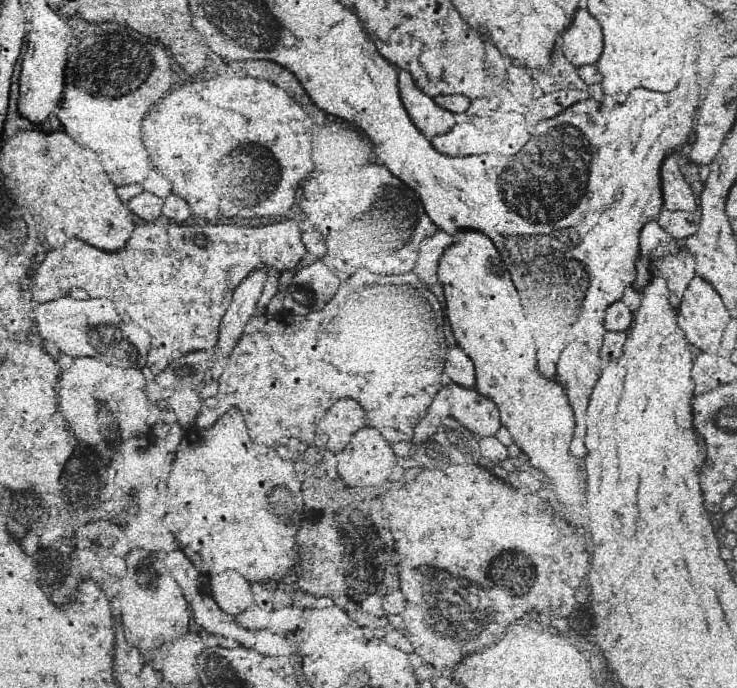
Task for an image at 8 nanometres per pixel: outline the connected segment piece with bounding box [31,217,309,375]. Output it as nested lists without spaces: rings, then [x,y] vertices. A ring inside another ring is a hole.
[[[305,217],[297,219],[283,219],[267,225],[257,227],[239,227],[229,223],[207,223],[207,225],[179,225],[169,219],[157,221],[153,225],[137,227],[131,241],[115,253],[107,253],[95,249],[79,239],[71,239],[61,249],[51,249],[43,263],[39,263],[33,285],[31,285],[31,299],[33,303],[45,303],[59,297],[67,297],[73,289],[83,289],[91,297],[105,297],[113,303],[115,311],[135,327],[143,327],[149,333],[151,349],[149,349],[149,365],[151,371],[157,375],[165,369],[171,361],[179,359],[185,353],[197,349],[209,349],[217,343],[217,329],[221,317],[225,315],[231,295],[235,287],[255,269],[275,267],[285,269],[289,265],[297,265],[305,257],[305,241],[303,231],[309,227]]]

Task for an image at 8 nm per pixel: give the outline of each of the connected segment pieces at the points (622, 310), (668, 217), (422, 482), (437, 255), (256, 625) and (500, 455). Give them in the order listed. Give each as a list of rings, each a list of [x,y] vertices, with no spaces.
[[[615,301],[607,307],[605,311],[605,327],[609,331],[625,331],[633,321],[633,313],[621,303],[621,301]]]
[[[659,209],[655,221],[675,241],[687,239],[699,227],[699,215],[697,213],[689,215],[689,213],[675,213],[675,211],[667,211],[667,209]]]
[[[479,465],[447,467],[445,471],[423,469],[415,477],[415,481],[411,481],[407,487],[403,487],[399,491],[387,491],[385,513],[389,515],[391,535],[393,535],[393,541],[397,545],[397,551],[401,555],[401,561],[397,565],[397,577],[399,577],[399,589],[405,597],[405,609],[401,611],[399,619],[405,623],[405,631],[409,631],[409,643],[413,645],[413,649],[421,655],[421,659],[425,663],[429,663],[437,669],[447,669],[453,663],[457,663],[461,657],[495,643],[527,611],[539,611],[539,613],[543,611],[547,615],[567,615],[569,609],[575,605],[573,593],[589,569],[589,553],[585,549],[586,538],[583,528],[573,527],[565,519],[559,519],[555,515],[555,511],[539,497],[515,493],[505,481],[499,481],[495,475],[491,475],[489,471],[485,471]]]
[[[437,231],[435,235],[427,237],[423,243],[421,243],[421,253],[419,253],[419,259],[413,267],[413,273],[427,285],[435,285],[439,283],[439,261],[445,253],[445,249],[453,243],[453,235],[447,233],[447,231]]]
[[[251,605],[247,611],[243,611],[241,615],[235,617],[237,623],[243,627],[243,629],[263,629],[267,625],[267,619],[269,615],[263,613],[257,605]]]
[[[485,437],[481,439],[481,455],[485,459],[489,459],[491,463],[499,463],[499,461],[505,461],[507,459],[507,449],[495,439],[495,437]]]

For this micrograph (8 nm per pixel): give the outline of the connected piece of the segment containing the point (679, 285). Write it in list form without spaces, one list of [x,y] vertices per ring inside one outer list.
[[[679,251],[677,257],[669,255],[669,257],[663,257],[661,261],[639,257],[639,267],[637,267],[639,277],[633,283],[635,287],[641,287],[649,279],[649,269],[655,275],[663,277],[663,281],[669,287],[669,301],[671,301],[673,307],[677,307],[679,299],[683,297],[683,289],[687,287],[687,283],[693,277],[693,259],[689,257],[689,253],[687,251]]]

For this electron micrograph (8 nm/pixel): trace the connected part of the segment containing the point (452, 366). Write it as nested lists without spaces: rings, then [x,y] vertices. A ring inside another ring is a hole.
[[[459,345],[451,347],[451,351],[449,351],[449,359],[445,365],[445,377],[451,383],[459,383],[465,387],[475,385],[475,365]]]

